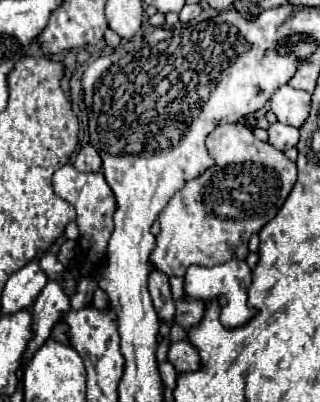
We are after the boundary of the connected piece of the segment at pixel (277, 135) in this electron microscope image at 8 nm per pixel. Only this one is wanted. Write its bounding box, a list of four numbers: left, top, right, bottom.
[267,122,299,152]

